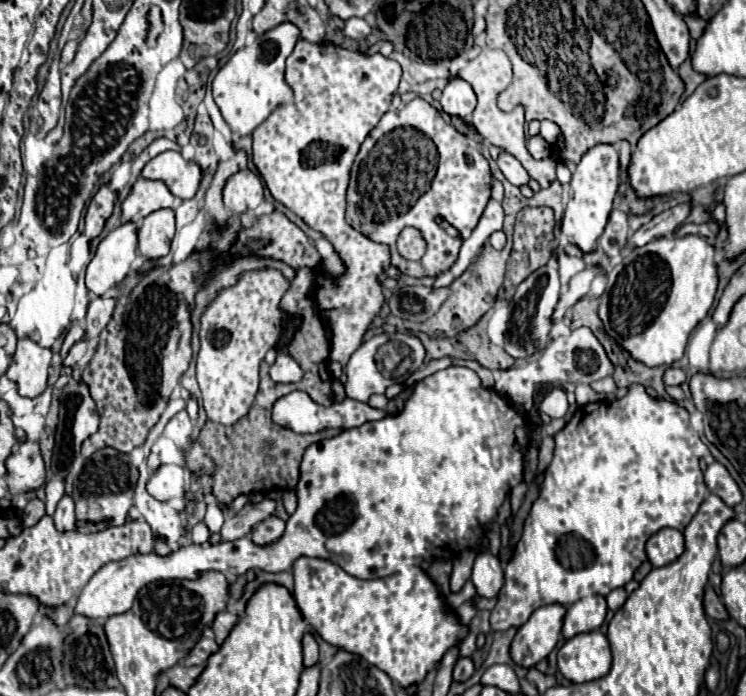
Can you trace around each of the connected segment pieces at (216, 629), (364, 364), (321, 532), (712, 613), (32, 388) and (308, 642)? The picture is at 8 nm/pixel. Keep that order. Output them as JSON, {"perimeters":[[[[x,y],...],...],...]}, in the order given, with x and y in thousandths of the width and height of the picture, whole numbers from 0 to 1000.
{"perimeters":[[[[296,878],[296,884],[291,884],[291,889],[286,889],[286,901],[283,904],[288,909],[291,927],[296,927],[302,921],[302,915],[315,901],[315,895],[318,895],[318,884],[312,884],[307,878]]],[[[513,478],[503,481],[495,490],[489,490],[468,516],[462,536],[465,536],[465,550],[462,550],[462,565],[465,570],[476,576],[492,576],[503,565],[516,565],[521,553],[527,553],[527,545],[516,545],[508,530],[503,527],[503,504],[516,496],[519,490],[546,490],[551,501],[567,501],[564,490],[559,484],[548,484],[543,478],[529,478],[527,484]]],[[[626,527],[586,533],[556,553],[554,568],[543,576],[538,593],[500,608],[487,608],[484,614],[465,616],[452,628],[433,631],[412,642],[401,694],[395,700],[398,734],[387,743],[382,766],[369,780],[350,786],[336,774],[323,772],[312,780],[259,780],[235,789],[224,800],[200,795],[143,809],[111,843],[98,878],[119,889],[143,889],[173,878],[186,846],[202,835],[264,832],[269,820],[296,820],[310,823],[310,829],[320,829],[342,815],[371,823],[390,818],[401,800],[441,803],[473,829],[508,832],[527,826],[546,812],[564,812],[567,806],[580,803],[586,769],[599,769],[599,803],[607,803],[621,789],[642,786],[650,757],[666,743],[666,734],[680,717],[685,700],[698,694],[704,665],[701,648],[714,616],[717,611],[706,608],[688,579],[672,573],[664,559],[647,556],[637,533]]],[[[948,843],[948,846],[945,846],[942,869],[945,869],[945,881],[948,881],[950,886],[956,886],[956,889],[966,889],[966,892],[977,889],[977,881],[975,881],[969,864],[966,864],[966,861],[961,858],[961,852],[956,849],[956,843]]],[[[39,484],[23,490],[23,504],[9,530],[9,542],[23,550],[25,568],[50,570],[60,562],[68,510],[68,501],[50,496]]],[[[409,909],[406,915],[406,944],[409,944],[409,958],[422,955],[428,947],[428,932],[425,932],[425,921],[417,909]]]]}

